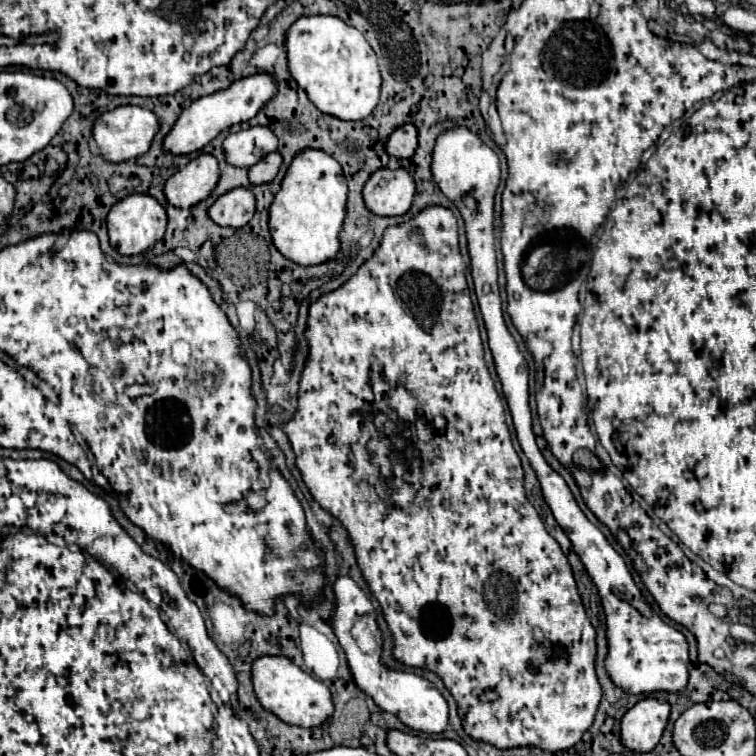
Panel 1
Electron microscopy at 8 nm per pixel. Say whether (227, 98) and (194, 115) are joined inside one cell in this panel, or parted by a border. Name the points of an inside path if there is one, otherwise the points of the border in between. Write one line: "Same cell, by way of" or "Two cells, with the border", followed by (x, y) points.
Same cell, by way of (210, 112)

